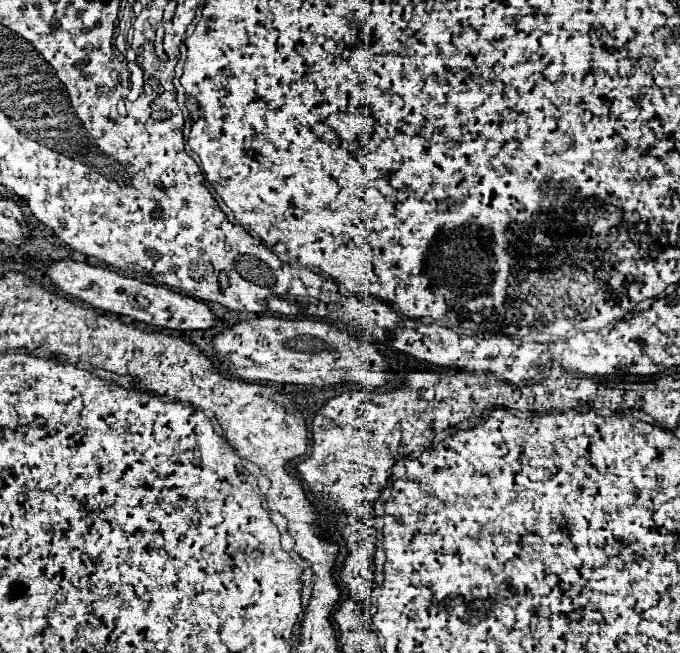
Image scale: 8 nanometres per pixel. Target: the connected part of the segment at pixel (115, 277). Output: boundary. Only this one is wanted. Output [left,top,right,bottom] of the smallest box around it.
[45,259,215,331]

